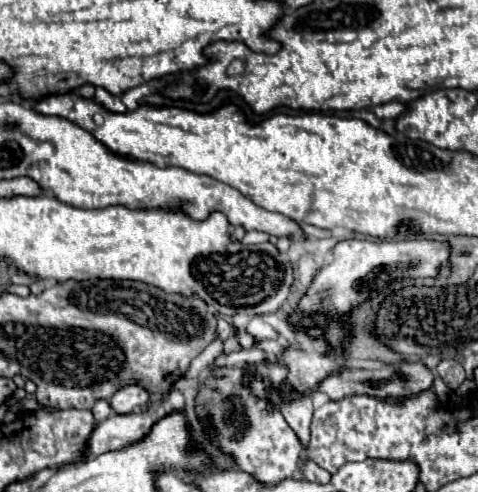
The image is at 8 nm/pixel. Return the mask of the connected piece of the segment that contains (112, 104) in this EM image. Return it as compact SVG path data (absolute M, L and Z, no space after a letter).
M96 87L96 95L94 95L94 97L96 97L98 103L102 103L108 111L118 111L118 113L126 111L126 105L120 101L120 97L108 93L108 91L102 89L102 87Z

